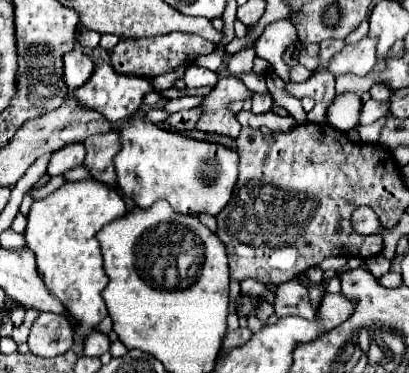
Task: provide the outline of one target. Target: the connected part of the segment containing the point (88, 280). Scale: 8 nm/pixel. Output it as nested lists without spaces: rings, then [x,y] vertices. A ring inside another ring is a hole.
[[[95,179],[63,183],[45,199],[35,201],[27,215],[27,227],[23,233],[27,247],[37,257],[37,269],[43,283],[47,285],[51,295],[55,295],[63,303],[75,337],[85,339],[91,331],[95,331],[97,323],[107,317],[107,307],[101,299],[101,291],[105,289],[109,279],[103,269],[103,257],[95,233],[123,215],[125,203],[119,191],[105,187]]]

